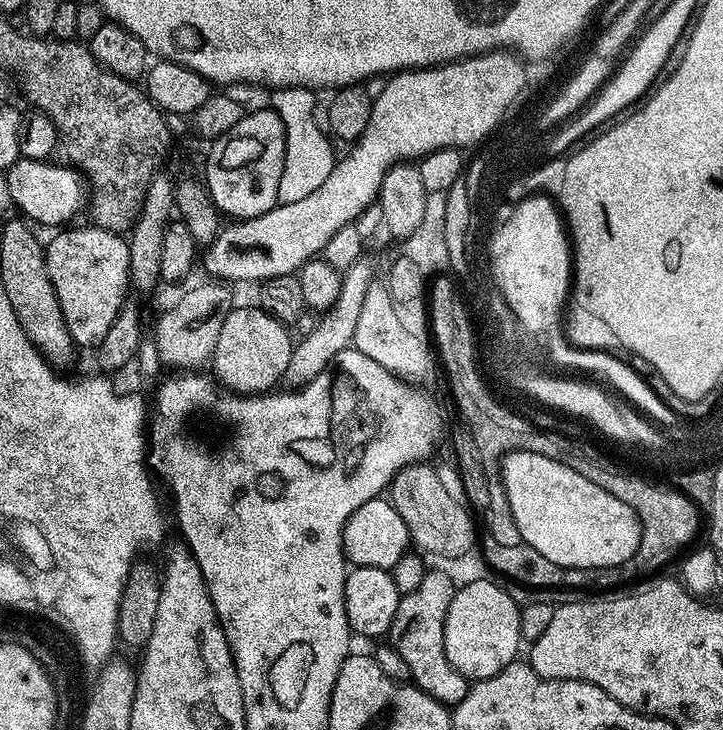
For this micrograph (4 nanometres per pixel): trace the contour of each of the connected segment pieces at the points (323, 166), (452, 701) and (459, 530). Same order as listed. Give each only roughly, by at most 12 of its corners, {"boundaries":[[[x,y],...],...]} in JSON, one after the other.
{"boundaries":[[[313,89],[273,91],[286,142],[278,201],[314,194],[336,165]],[[428,572],[403,593],[387,639],[411,683],[439,704],[469,681],[446,658],[457,585]],[[425,463],[404,468],[390,503],[409,541],[456,560],[476,528],[446,480]]]}

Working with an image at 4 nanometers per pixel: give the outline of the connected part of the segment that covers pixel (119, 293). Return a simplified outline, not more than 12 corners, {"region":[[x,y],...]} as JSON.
{"region":[[57,231],[44,258],[70,338],[92,350],[130,292],[128,241]]}

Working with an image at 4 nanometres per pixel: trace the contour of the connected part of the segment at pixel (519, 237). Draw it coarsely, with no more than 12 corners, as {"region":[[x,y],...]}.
{"region":[[532,194],[496,228],[496,273],[534,338],[562,328],[574,256]]}

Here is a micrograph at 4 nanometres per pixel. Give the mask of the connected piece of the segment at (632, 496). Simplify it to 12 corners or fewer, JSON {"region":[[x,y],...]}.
{"region":[[624,470],[602,490],[640,519],[636,578],[659,573],[689,547],[700,508],[674,487]]}

